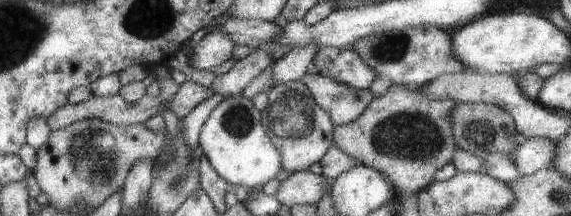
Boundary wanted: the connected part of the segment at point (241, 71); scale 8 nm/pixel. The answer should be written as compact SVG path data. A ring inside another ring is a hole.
M262 47L251 50L250 54L235 61L227 72L214 76L209 88L223 97L240 94L251 78L268 70L272 61L271 54Z

